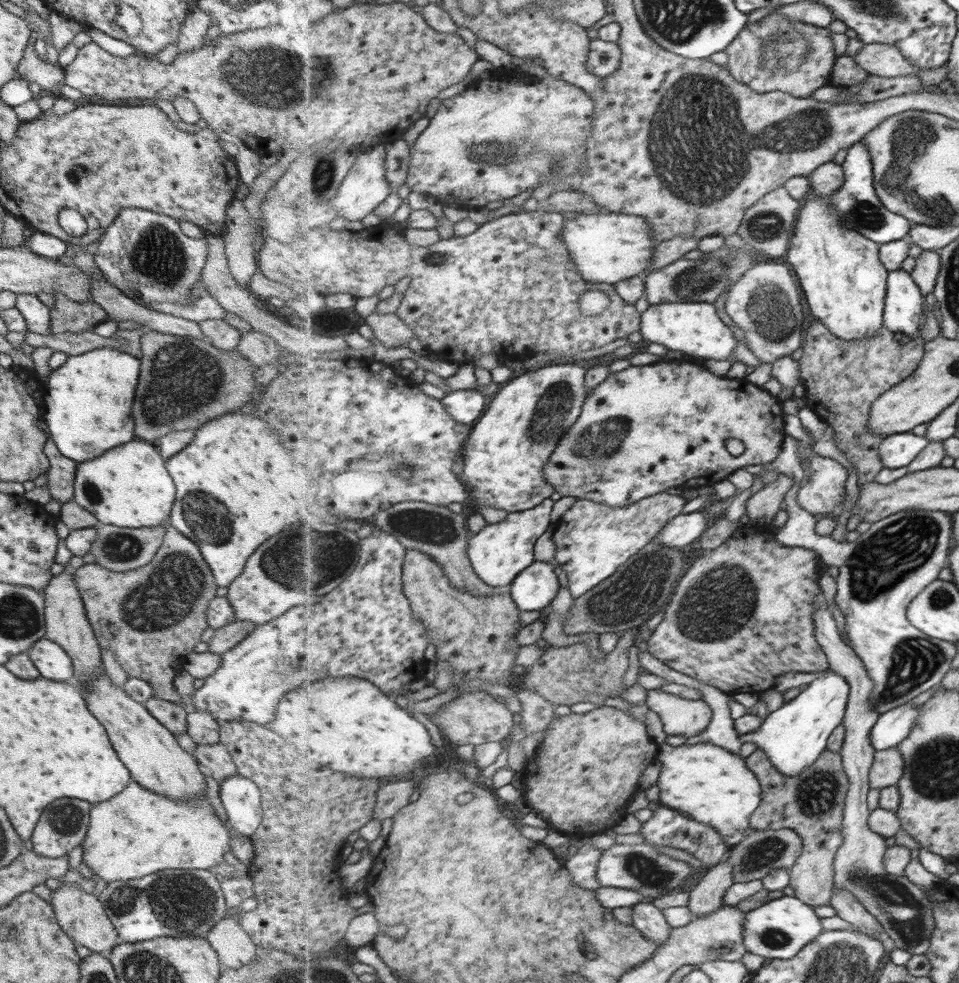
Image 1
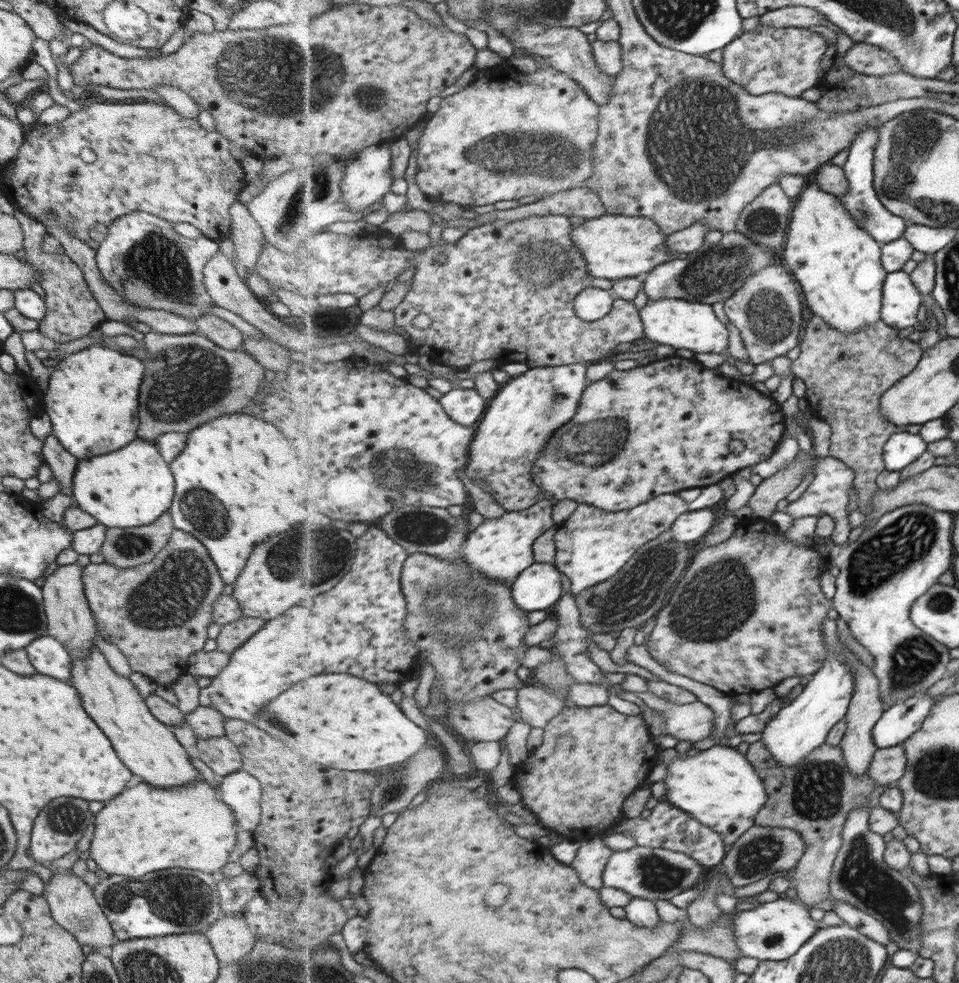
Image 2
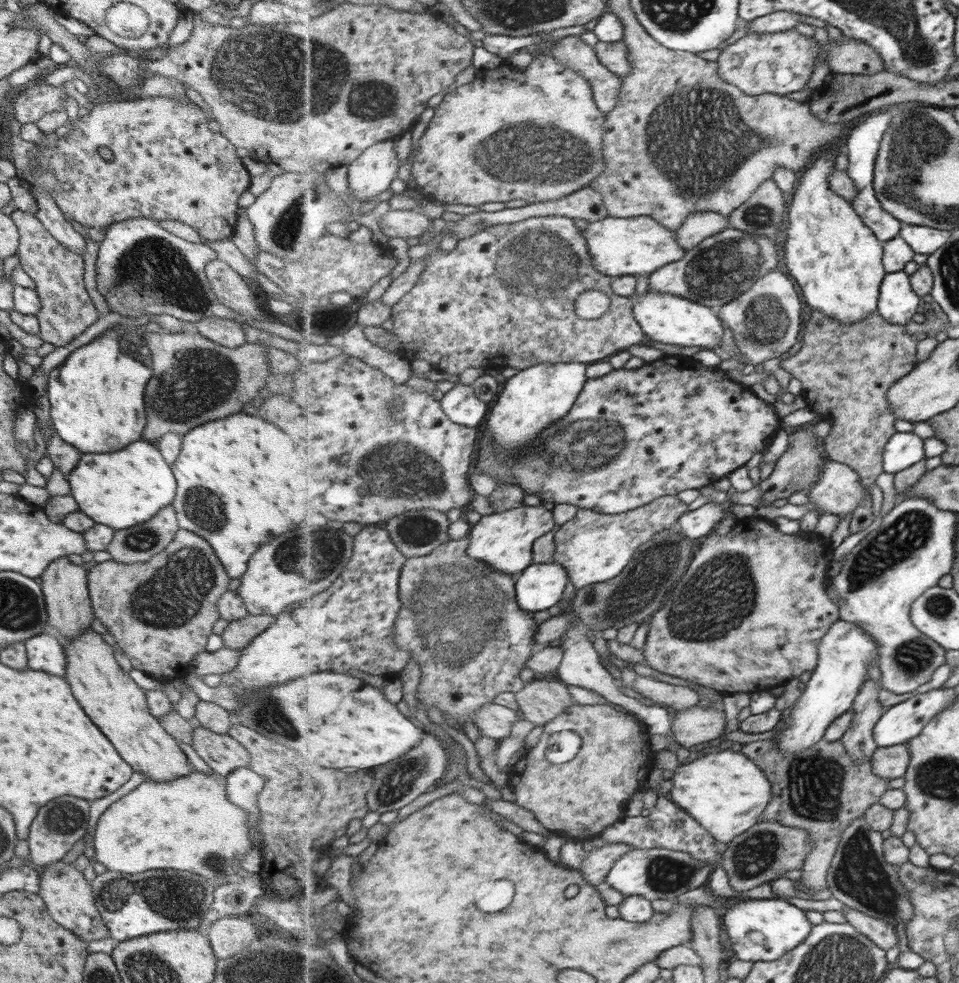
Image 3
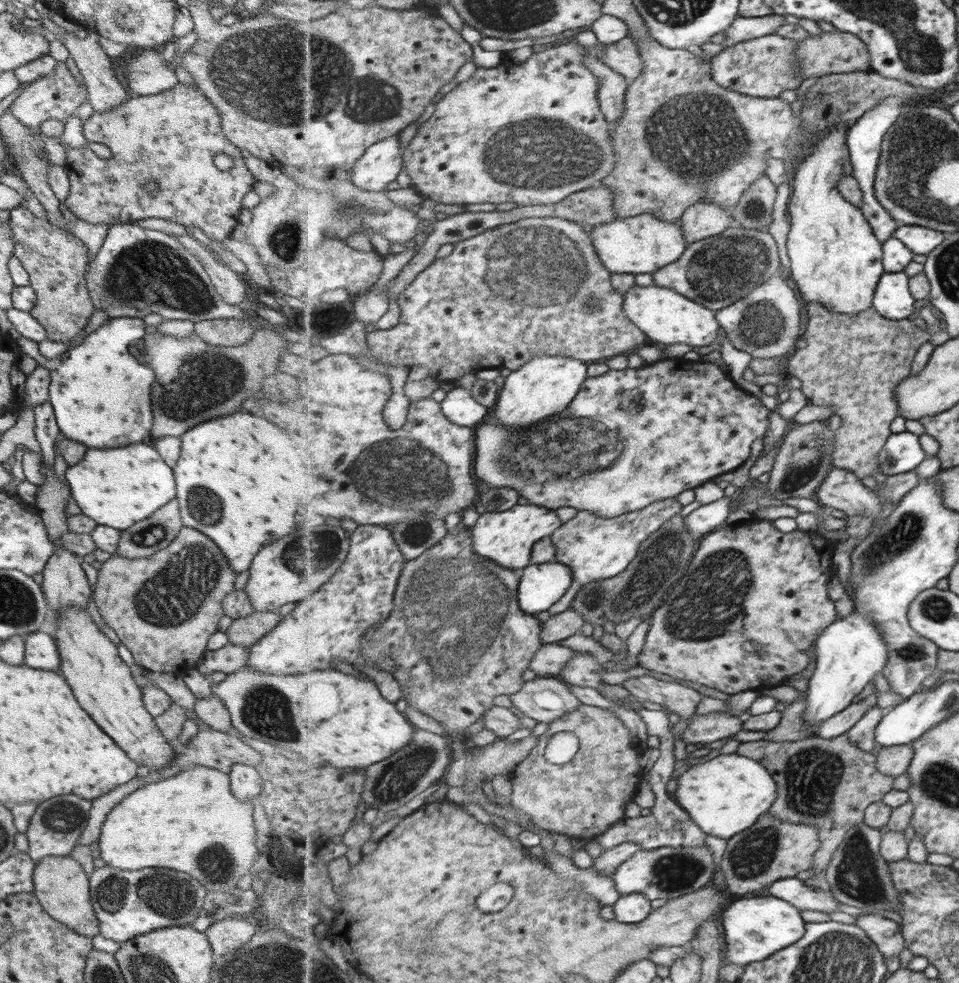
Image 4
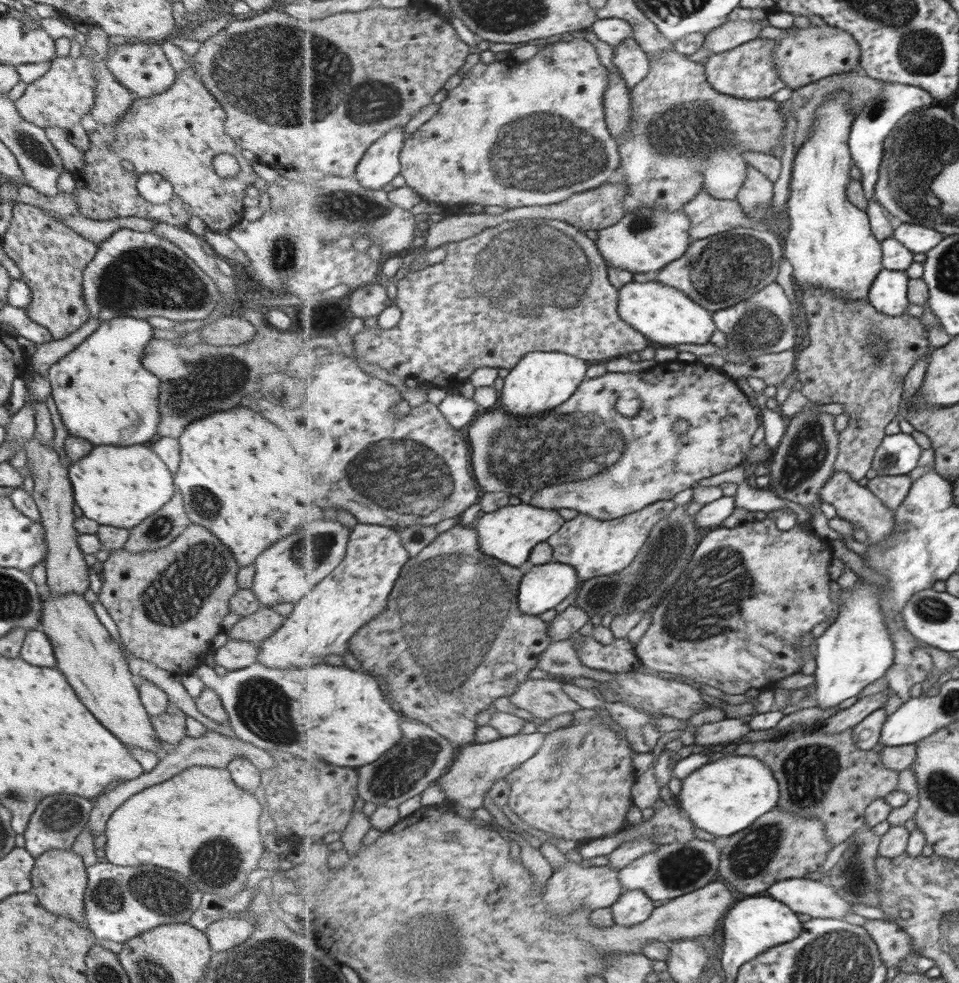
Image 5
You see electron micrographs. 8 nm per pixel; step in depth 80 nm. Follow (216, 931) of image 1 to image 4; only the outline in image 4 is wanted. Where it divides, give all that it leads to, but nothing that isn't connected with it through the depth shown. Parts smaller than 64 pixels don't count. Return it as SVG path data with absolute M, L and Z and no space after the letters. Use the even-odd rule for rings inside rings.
M228 917L211 924L203 933L207 937L213 954L224 955L243 946L259 927L259 923L248 917Z

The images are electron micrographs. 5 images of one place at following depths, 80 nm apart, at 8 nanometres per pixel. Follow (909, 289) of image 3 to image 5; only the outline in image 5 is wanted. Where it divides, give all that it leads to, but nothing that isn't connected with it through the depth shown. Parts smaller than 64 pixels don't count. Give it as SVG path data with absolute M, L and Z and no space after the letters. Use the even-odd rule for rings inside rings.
M883 269L870 290L870 304L887 316L903 316L909 308L906 271Z

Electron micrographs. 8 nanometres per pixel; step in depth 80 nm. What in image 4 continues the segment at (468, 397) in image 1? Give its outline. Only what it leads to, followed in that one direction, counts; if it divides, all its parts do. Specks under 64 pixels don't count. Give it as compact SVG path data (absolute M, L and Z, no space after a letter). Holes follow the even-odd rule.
M457 385L447 393L442 411L451 422L474 428L489 414L489 408L474 397L472 390Z

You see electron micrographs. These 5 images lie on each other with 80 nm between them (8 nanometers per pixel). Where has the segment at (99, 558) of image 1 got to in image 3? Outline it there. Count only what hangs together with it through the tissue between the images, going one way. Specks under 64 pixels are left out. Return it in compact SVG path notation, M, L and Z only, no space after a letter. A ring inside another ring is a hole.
M165 506L147 522L114 530L112 541L105 551L115 562L123 564L147 562L171 542L177 529L173 507Z

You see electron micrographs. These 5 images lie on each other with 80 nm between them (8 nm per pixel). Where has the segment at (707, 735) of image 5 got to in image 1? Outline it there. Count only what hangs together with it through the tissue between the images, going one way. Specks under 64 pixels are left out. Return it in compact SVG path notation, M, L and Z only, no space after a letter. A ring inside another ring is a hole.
M660 688L646 691L644 704L661 718L667 735L699 736L713 718L709 704L703 699L689 700Z

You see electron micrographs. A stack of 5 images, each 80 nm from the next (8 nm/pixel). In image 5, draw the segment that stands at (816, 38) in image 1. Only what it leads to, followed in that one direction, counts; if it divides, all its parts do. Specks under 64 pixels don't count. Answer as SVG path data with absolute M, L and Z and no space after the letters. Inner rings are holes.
M756 38L737 48L711 55L705 60L706 77L721 94L735 95L747 100L767 99L777 90L787 88L776 70L774 50L778 41Z

